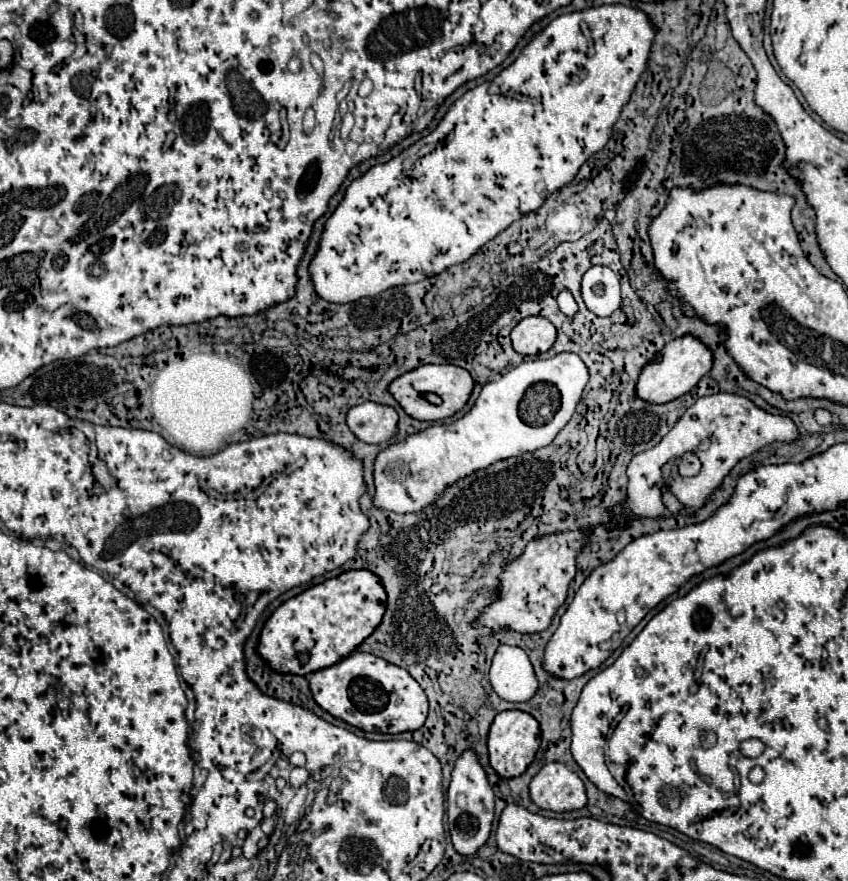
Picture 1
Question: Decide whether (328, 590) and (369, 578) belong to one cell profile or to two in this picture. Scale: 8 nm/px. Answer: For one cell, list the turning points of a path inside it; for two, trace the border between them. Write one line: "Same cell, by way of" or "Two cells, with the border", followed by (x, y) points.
Same cell, by way of (348, 588)

